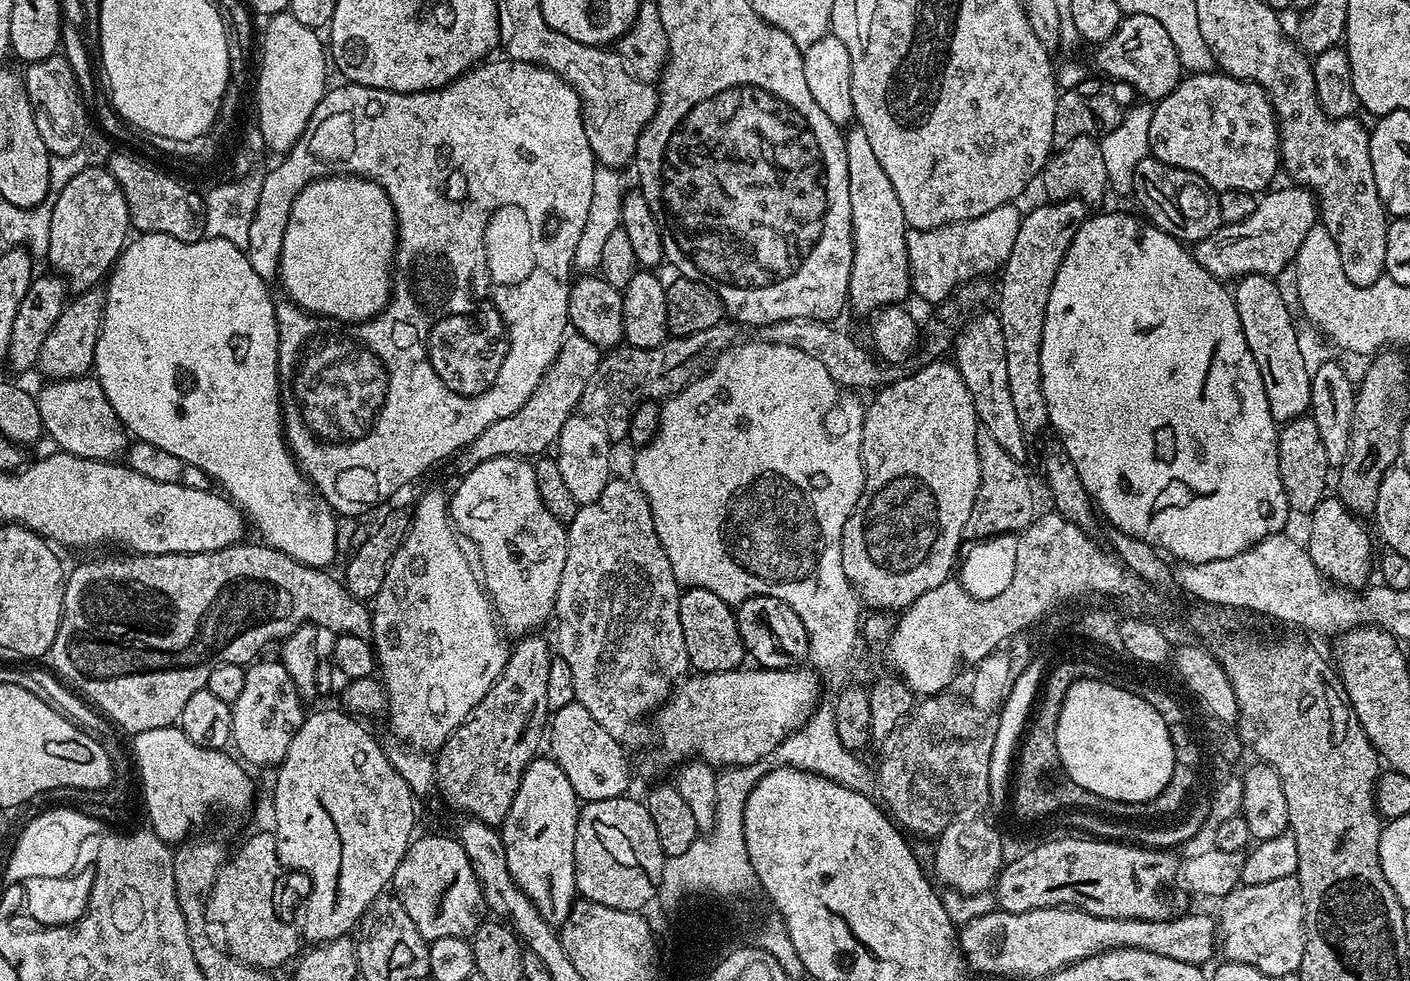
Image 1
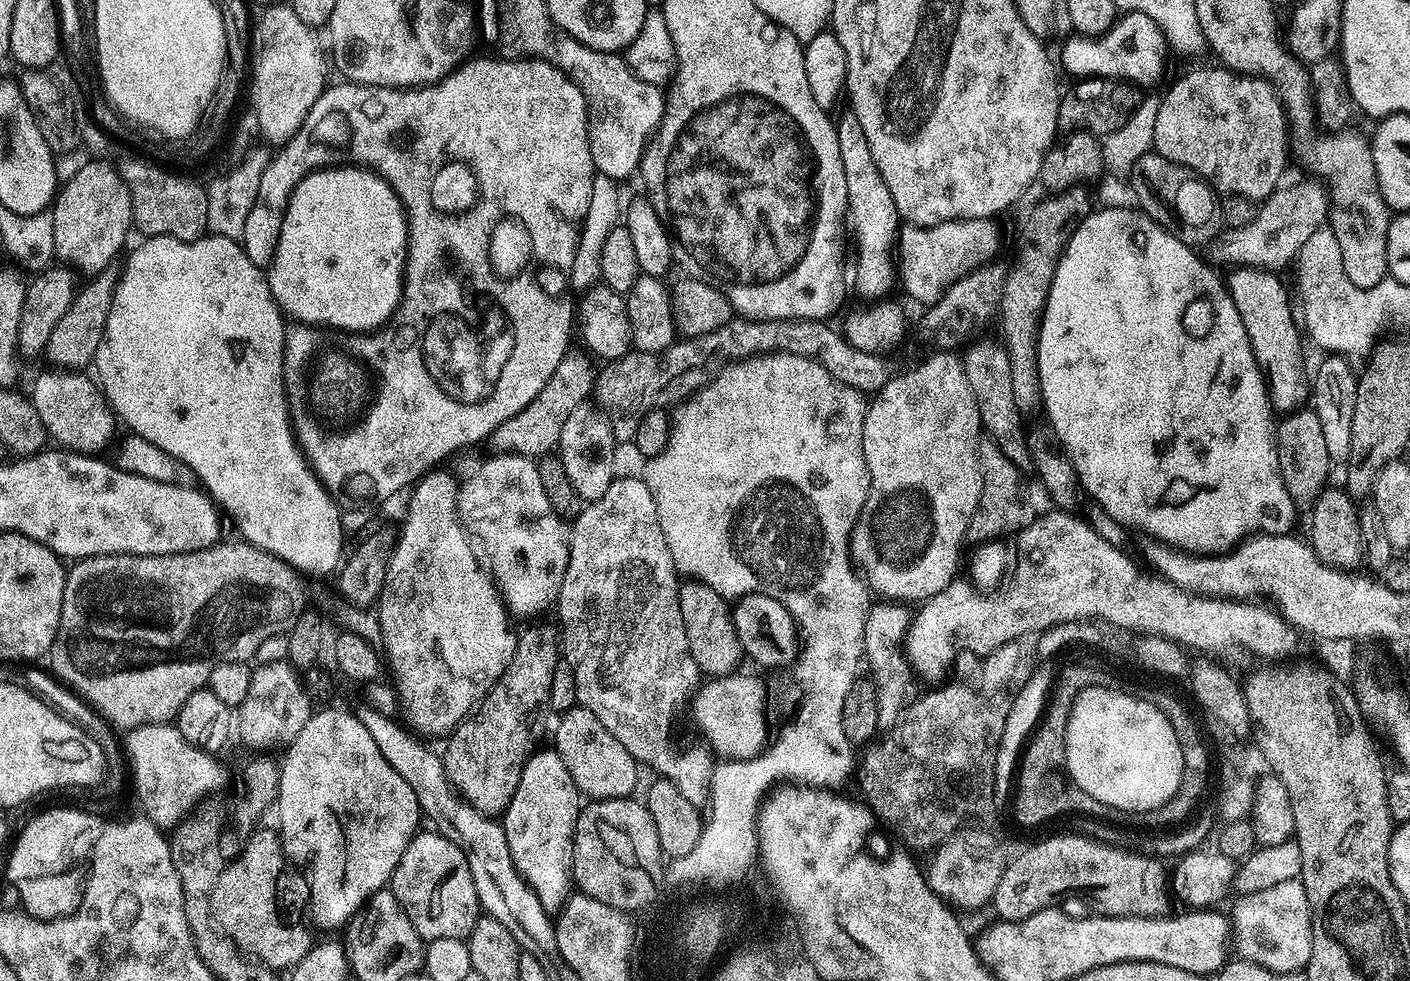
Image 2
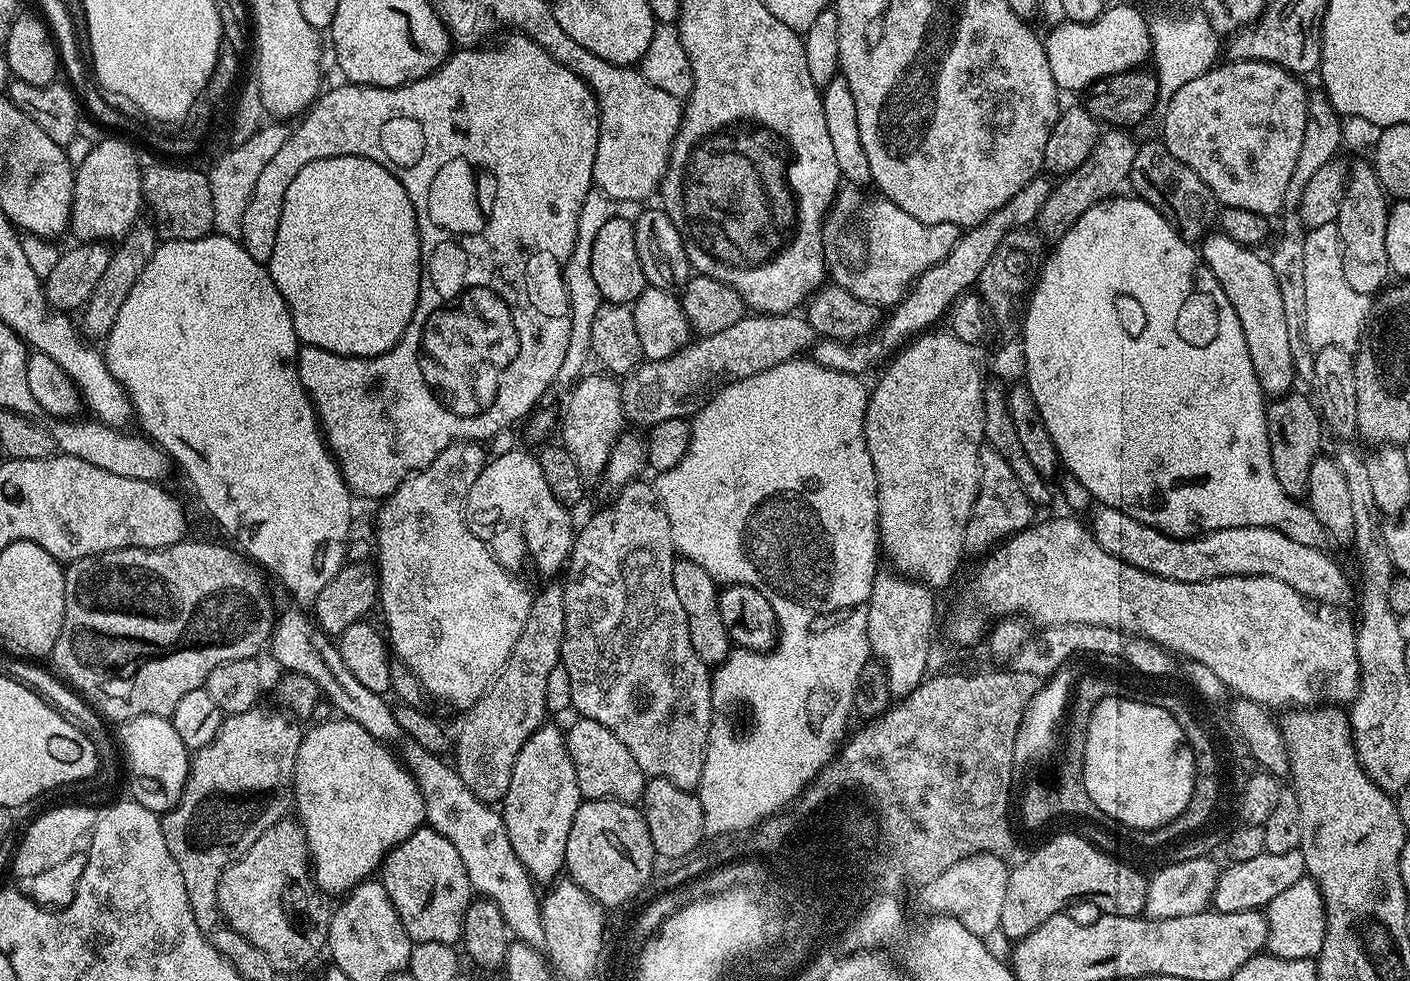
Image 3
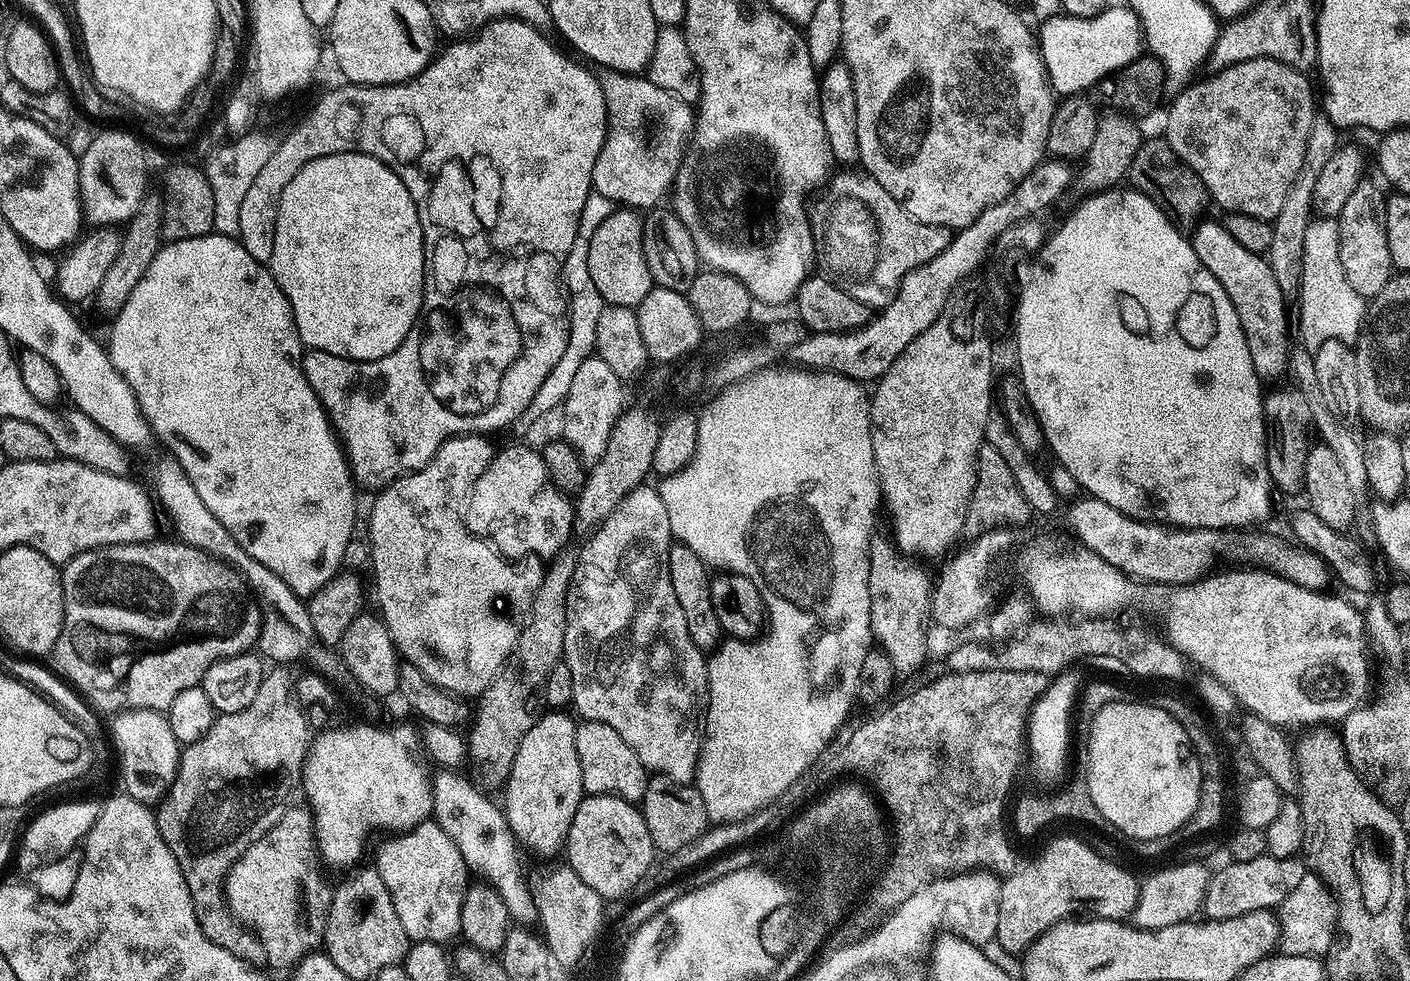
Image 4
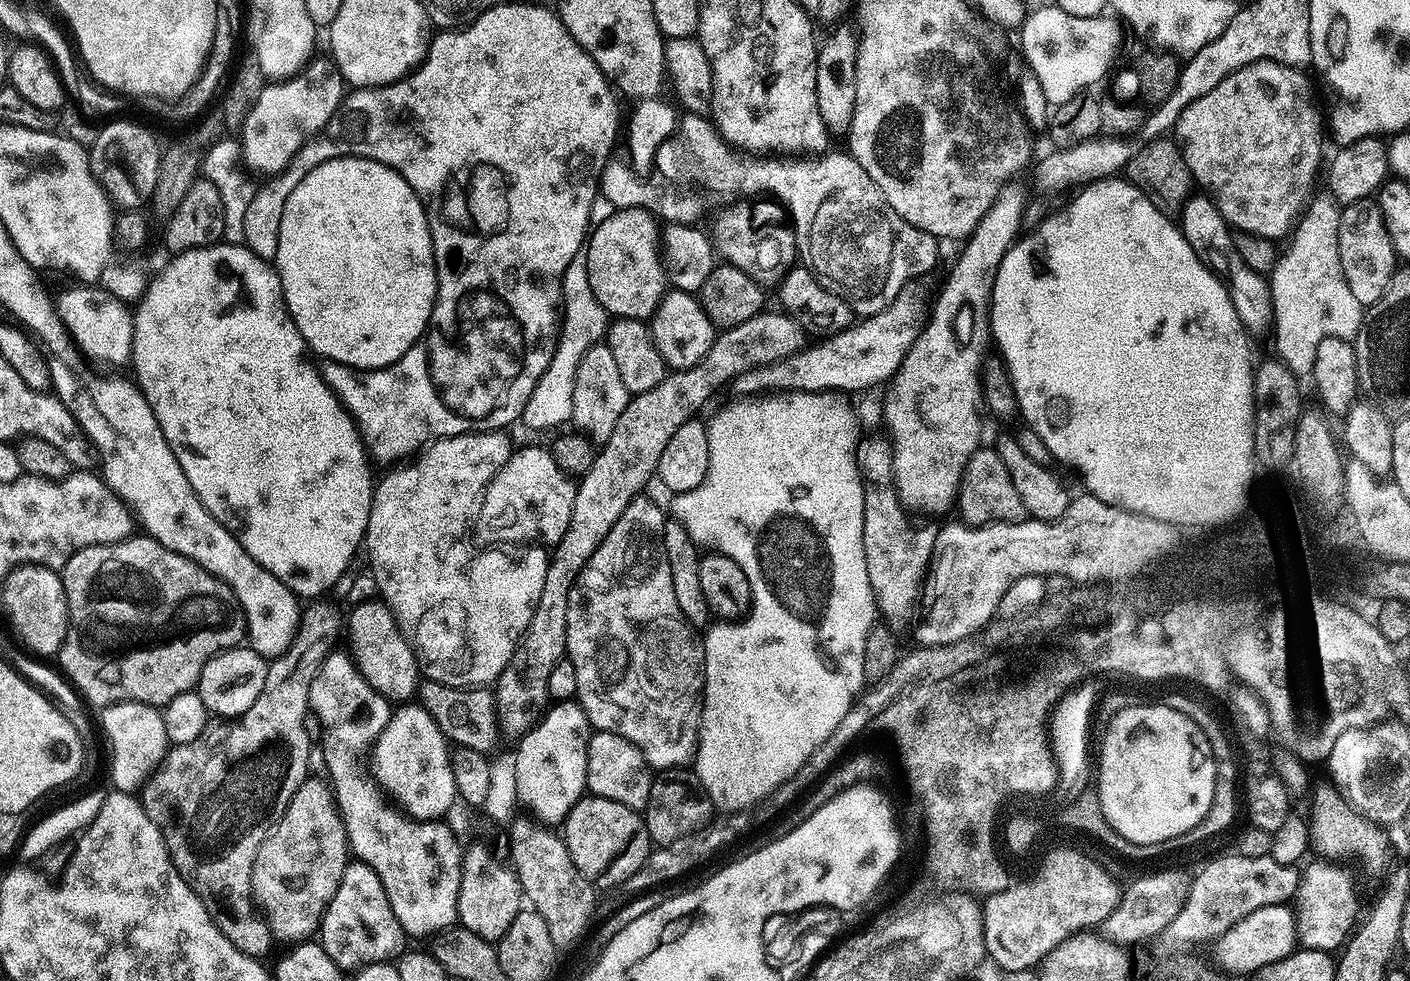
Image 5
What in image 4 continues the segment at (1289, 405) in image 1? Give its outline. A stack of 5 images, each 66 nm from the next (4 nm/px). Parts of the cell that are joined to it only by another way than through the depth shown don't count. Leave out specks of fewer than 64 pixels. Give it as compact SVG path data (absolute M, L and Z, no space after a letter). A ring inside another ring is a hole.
M1201 219L1196 227L1191 229L1190 239L1194 254L1198 254L1198 262L1202 262L1202 266L1206 266L1206 270L1210 270L1214 278L1218 278L1222 290L1226 290L1226 298L1230 298L1238 314L1238 322L1242 322L1242 334L1246 334L1246 346L1250 346L1250 362L1254 362L1254 370L1261 381L1276 380L1283 372L1289 371L1288 306L1284 302L1286 292L1278 286L1274 271L1264 256L1254 254L1242 247L1239 242L1234 242L1234 238L1224 229L1219 219L1208 219Z

